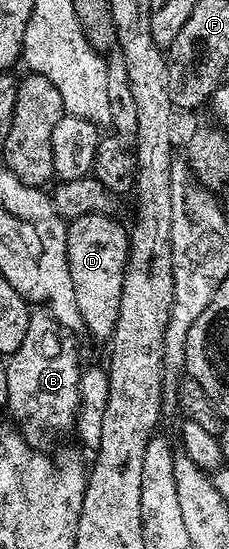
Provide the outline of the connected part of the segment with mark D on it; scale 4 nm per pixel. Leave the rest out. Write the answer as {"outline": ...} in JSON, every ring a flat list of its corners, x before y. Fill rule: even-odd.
{"outline":[[106,213,70,219,67,227,67,259,73,296,83,317,86,333,110,339,121,304,121,284,127,267,129,234]]}

